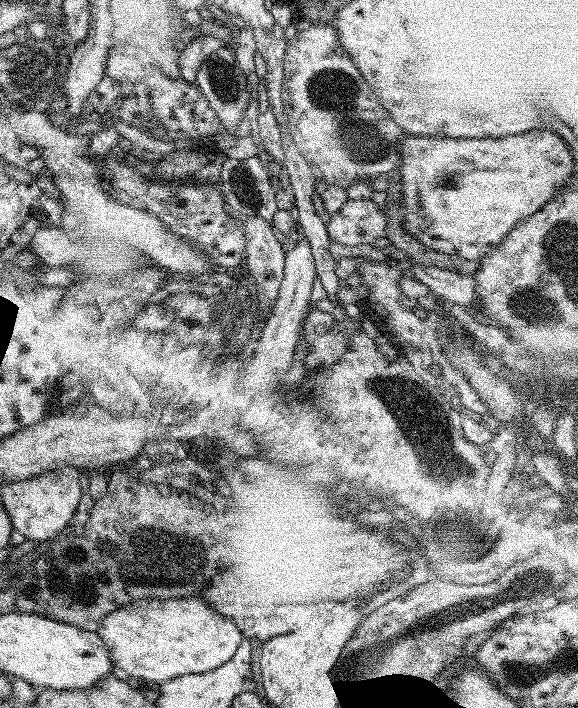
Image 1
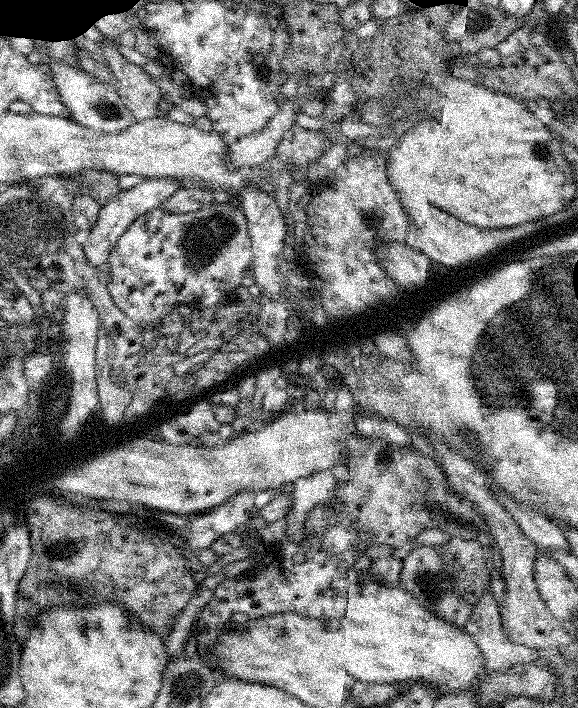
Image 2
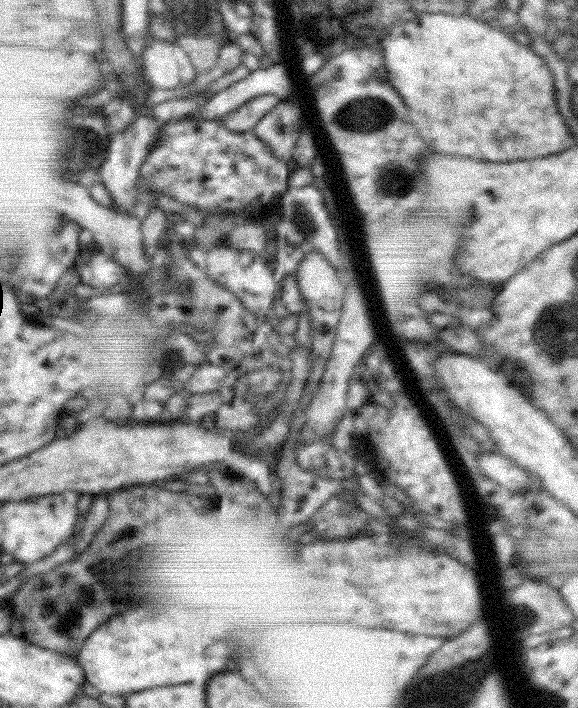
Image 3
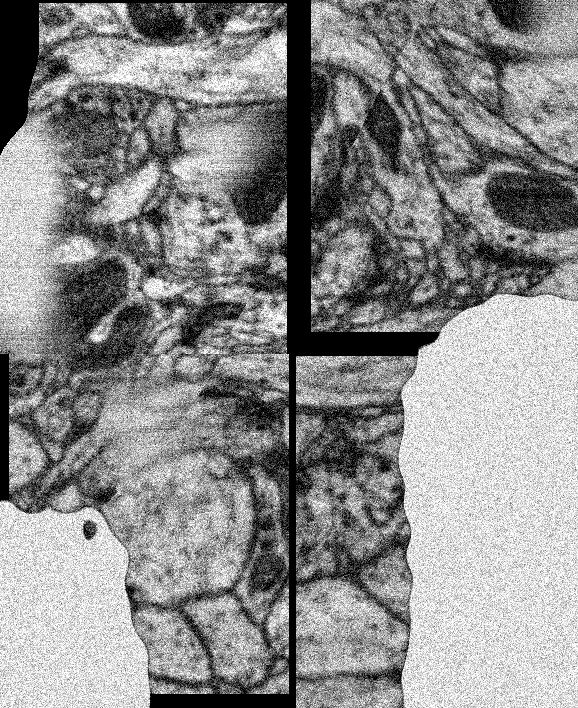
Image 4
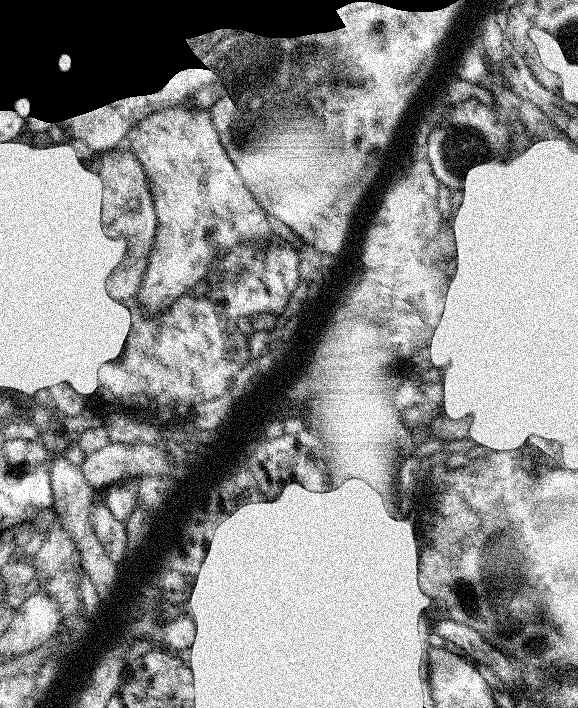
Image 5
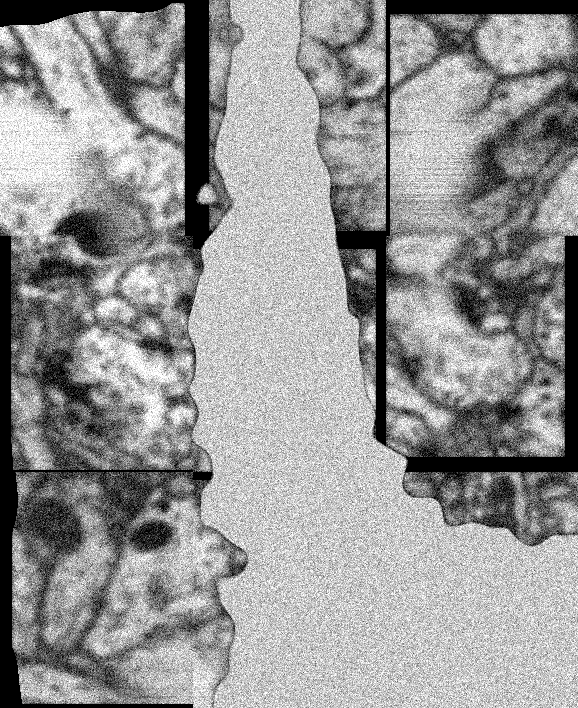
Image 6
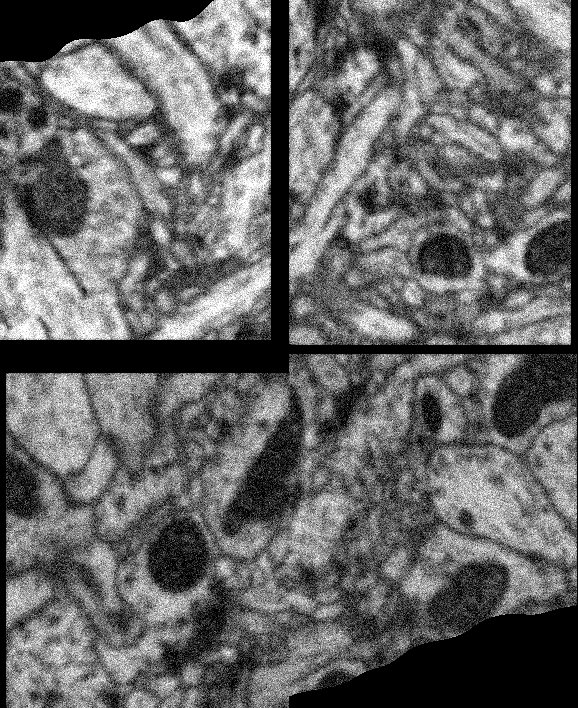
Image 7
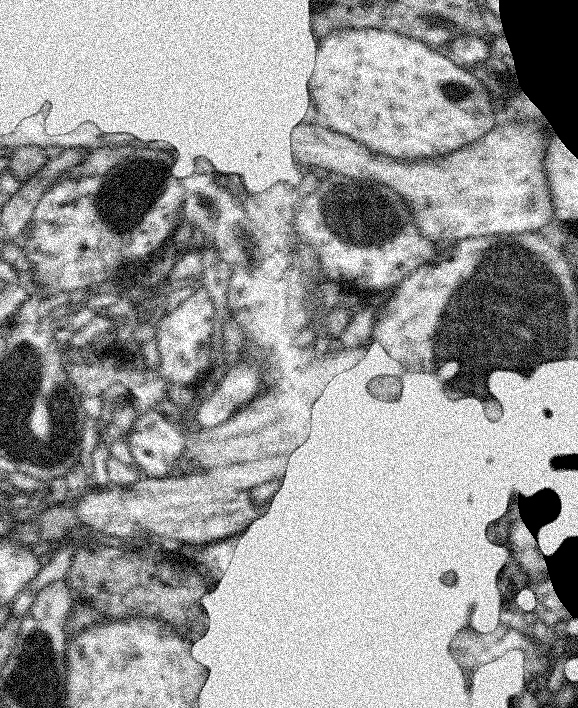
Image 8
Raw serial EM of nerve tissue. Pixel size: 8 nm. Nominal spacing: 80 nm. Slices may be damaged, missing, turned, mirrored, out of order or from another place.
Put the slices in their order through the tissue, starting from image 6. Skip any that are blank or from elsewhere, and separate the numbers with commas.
6, 7, 1, 3, 5, 2, 8, 4

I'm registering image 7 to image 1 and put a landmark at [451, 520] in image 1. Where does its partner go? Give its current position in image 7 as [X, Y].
[183, 529]

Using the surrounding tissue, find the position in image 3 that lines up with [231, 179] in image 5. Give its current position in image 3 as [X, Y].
[547, 239]

